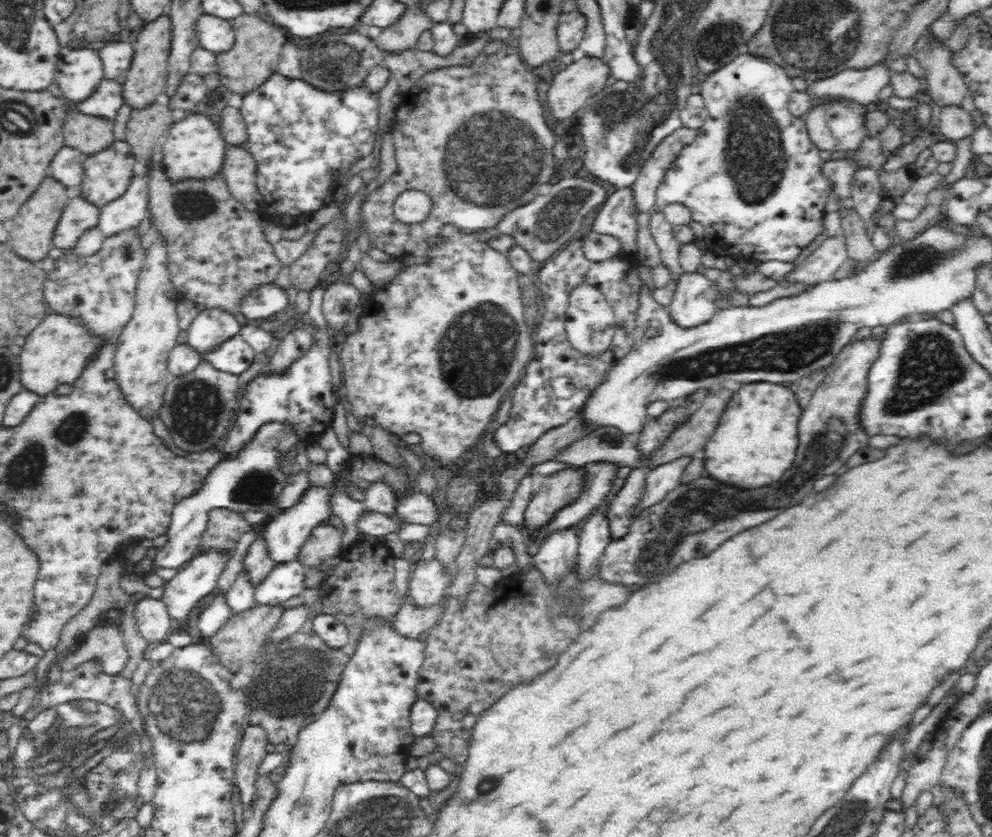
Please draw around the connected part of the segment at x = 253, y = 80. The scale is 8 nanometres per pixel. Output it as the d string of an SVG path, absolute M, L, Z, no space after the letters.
M244 13L231 19L230 22L236 32L236 42L225 53L217 53L217 73L220 75L222 88L225 90L230 88L231 94L245 95L250 90L262 86L266 80L276 74L280 52L282 46L286 44L286 36L274 24L266 24L264 20L254 15Z

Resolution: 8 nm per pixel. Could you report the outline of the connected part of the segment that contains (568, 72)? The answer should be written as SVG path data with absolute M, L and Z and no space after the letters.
M583 56L566 66L552 80L546 104L554 118L574 118L580 109L606 87L611 73L602 59Z

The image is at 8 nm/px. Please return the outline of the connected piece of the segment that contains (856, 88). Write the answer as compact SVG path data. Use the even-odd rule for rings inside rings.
M879 60L866 68L846 68L832 77L812 82L805 94L814 103L827 97L844 97L871 106L879 101L879 92L890 86L892 76L889 64Z

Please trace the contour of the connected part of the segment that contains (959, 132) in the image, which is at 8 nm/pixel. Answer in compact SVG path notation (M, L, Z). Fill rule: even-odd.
M962 107L940 108L936 114L936 123L939 125L942 135L950 142L974 136L974 132L976 132L976 122L972 119L971 113Z

